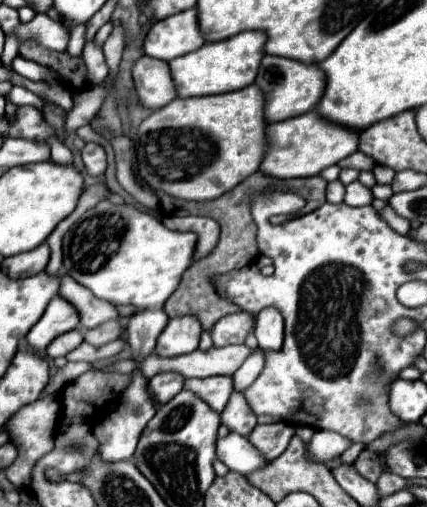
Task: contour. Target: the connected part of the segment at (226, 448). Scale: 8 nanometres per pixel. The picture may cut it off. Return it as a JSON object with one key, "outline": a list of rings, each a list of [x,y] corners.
{"outline":[[[229,433],[225,439],[217,441],[217,459],[223,461],[229,471],[251,475],[267,465],[267,459],[259,449],[255,449],[249,439],[239,437],[237,433]]]}

